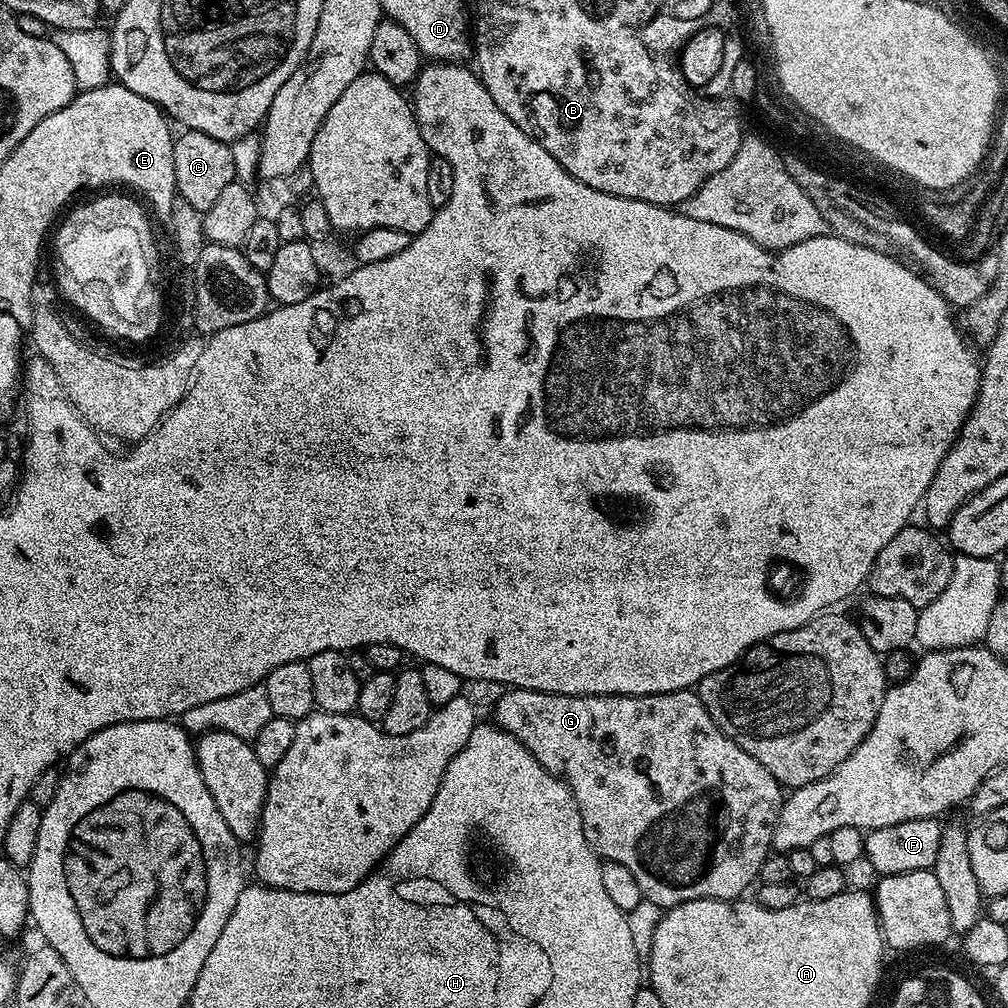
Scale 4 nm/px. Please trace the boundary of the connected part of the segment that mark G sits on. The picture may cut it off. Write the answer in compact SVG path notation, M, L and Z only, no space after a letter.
M508 688L501 692L504 693L496 700L496 727L518 738L518 742L522 742L526 750L530 750L530 754L538 758L546 771L567 784L574 802L578 804L578 814L582 814L582 830L586 834L586 842L597 856L626 866L626 870L634 874L634 882L638 882L645 900L656 903L663 910L691 900L735 900L743 897L747 893L744 891L757 883L762 862L773 851L772 835L786 796L770 770L766 770L766 766L762 766L758 758L746 754L742 746L735 744L716 725L695 691L663 692L653 696L563 696L525 688Z

